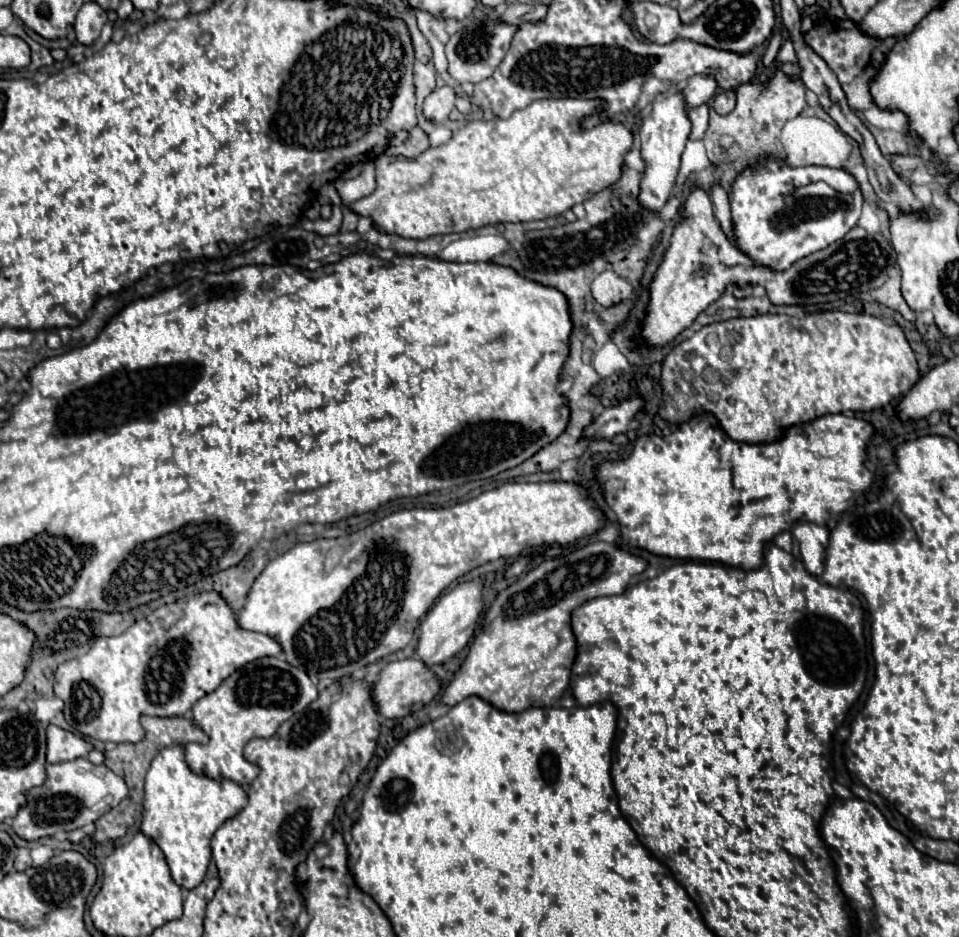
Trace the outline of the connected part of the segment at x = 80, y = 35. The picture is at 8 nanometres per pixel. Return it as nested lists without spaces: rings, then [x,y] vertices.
[[[86,2],[86,4],[78,10],[76,24],[74,24],[78,42],[84,44],[84,46],[90,46],[90,44],[100,36],[100,30],[102,30],[102,26],[104,26],[106,22],[108,22],[106,10],[102,10],[102,8],[100,8],[98,4],[94,4],[94,2]]]

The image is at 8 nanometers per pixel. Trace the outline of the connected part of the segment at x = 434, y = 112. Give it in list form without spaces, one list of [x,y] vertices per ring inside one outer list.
[[[450,86],[434,88],[434,92],[430,92],[430,96],[426,96],[424,100],[424,106],[422,106],[424,118],[436,124],[444,122],[454,108],[454,100],[456,100],[456,94]]]

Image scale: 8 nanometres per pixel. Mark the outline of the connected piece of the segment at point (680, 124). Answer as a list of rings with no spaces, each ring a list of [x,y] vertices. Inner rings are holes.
[[[672,92],[666,98],[660,98],[652,104],[650,114],[644,118],[640,126],[640,138],[642,138],[640,156],[646,168],[640,182],[638,204],[642,204],[642,208],[646,208],[648,212],[660,212],[668,202],[676,182],[676,174],[680,168],[680,154],[684,150],[688,134],[690,134],[690,120],[688,120],[686,104],[680,92]]]

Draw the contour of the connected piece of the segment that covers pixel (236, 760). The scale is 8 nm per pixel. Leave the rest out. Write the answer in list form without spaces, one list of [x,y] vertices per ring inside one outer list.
[[[268,656],[246,664],[226,678],[214,692],[194,704],[194,722],[210,736],[210,742],[186,744],[186,760],[190,768],[210,778],[230,778],[248,786],[258,776],[260,768],[244,758],[244,746],[252,738],[274,736],[282,722],[286,722],[294,712],[302,712],[316,698],[318,688],[306,672],[290,666],[284,658]]]

